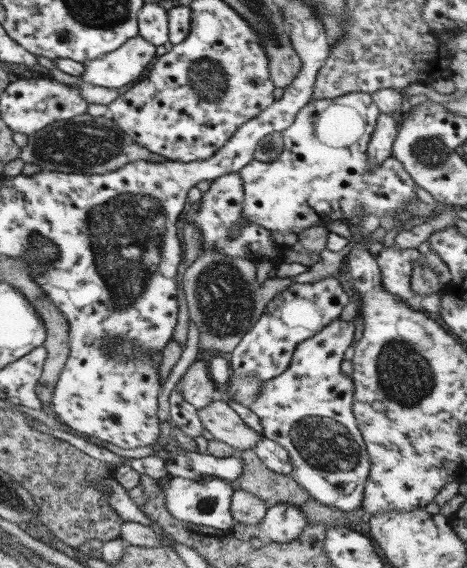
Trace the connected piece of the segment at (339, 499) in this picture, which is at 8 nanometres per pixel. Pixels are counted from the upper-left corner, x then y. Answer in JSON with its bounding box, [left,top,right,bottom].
[247,317,372,512]

